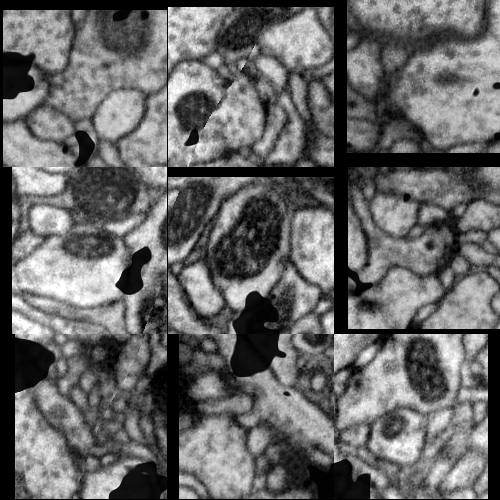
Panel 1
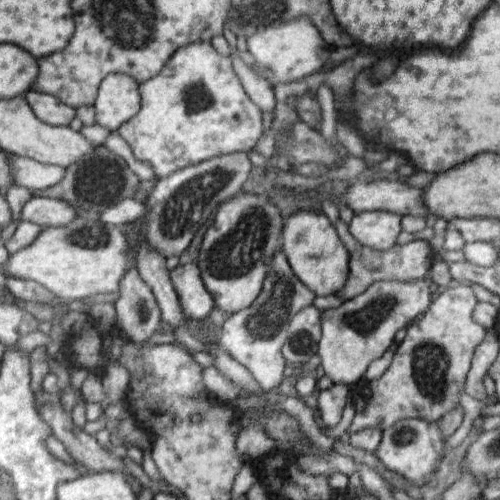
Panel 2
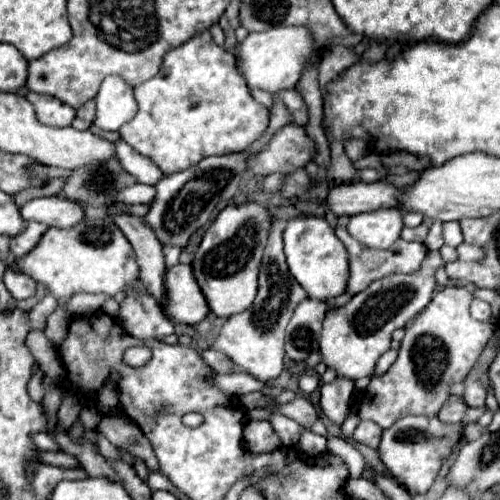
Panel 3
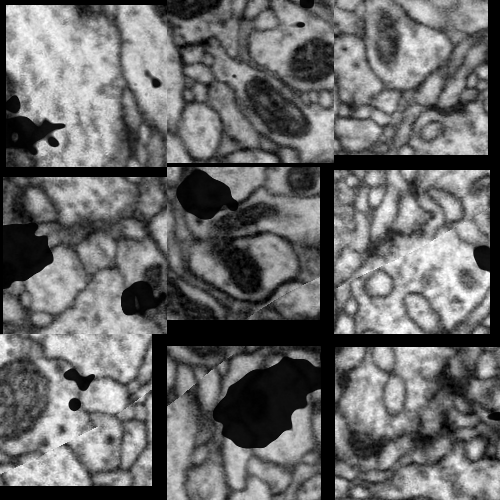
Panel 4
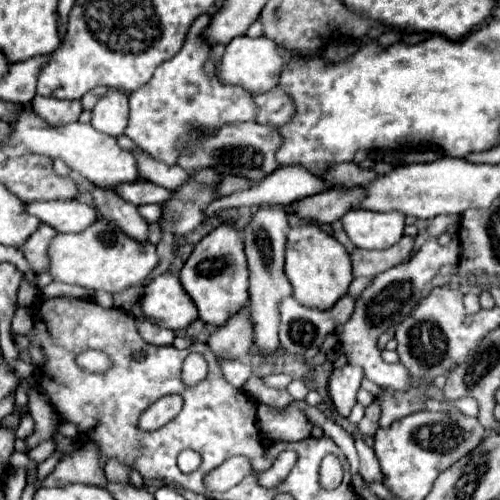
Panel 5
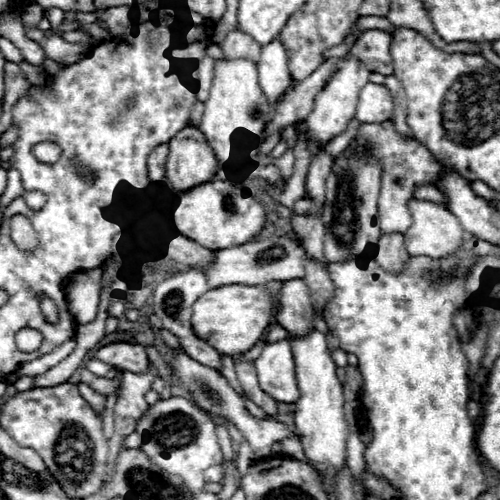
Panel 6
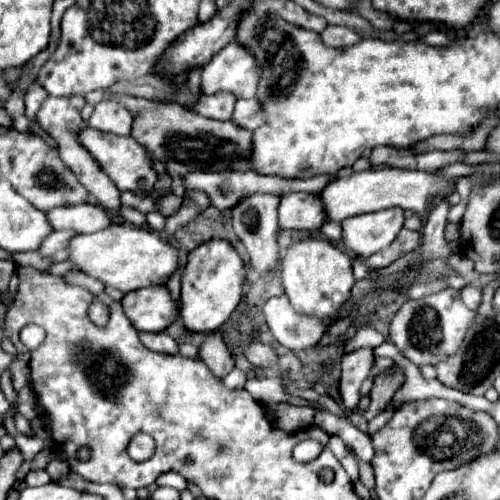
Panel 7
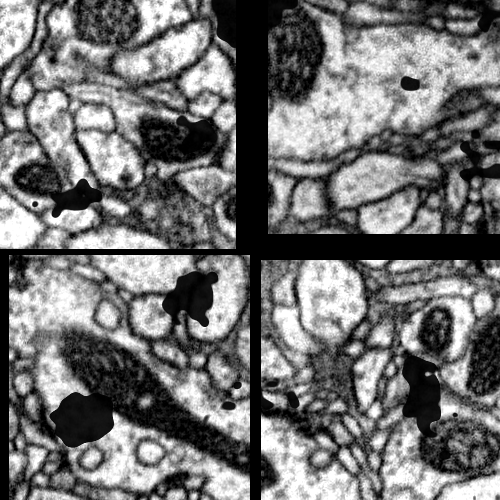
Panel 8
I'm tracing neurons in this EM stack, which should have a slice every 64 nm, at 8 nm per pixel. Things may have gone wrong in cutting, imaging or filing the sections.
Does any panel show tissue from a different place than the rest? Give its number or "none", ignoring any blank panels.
none

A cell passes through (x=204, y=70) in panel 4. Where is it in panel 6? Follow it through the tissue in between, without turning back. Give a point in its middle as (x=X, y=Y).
(x=291, y=448)

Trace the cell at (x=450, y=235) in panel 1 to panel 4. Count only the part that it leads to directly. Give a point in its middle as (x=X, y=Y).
(x=238, y=133)

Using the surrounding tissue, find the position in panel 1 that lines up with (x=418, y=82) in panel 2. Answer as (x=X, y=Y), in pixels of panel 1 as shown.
(x=435, y=59)

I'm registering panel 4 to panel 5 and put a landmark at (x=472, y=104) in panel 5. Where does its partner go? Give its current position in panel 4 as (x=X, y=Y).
(x=69, y=60)

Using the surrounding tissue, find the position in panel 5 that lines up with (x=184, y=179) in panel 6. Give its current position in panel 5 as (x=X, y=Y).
(x=175, y=312)

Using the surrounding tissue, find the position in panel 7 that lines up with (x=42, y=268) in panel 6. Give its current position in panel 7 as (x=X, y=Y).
(x=256, y=459)

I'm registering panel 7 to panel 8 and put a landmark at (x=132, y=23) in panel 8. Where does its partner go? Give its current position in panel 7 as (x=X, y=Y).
(x=146, y=25)

